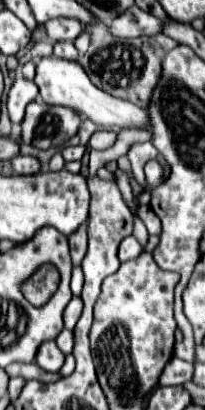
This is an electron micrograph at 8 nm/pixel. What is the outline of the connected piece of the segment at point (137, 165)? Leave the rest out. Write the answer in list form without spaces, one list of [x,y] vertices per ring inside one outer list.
[[[151,141],[136,143],[127,153],[134,179],[138,184],[142,186],[144,190],[146,190],[147,187],[146,179],[144,176],[144,166],[150,160],[150,158],[156,158],[158,154],[158,150],[151,143]]]

